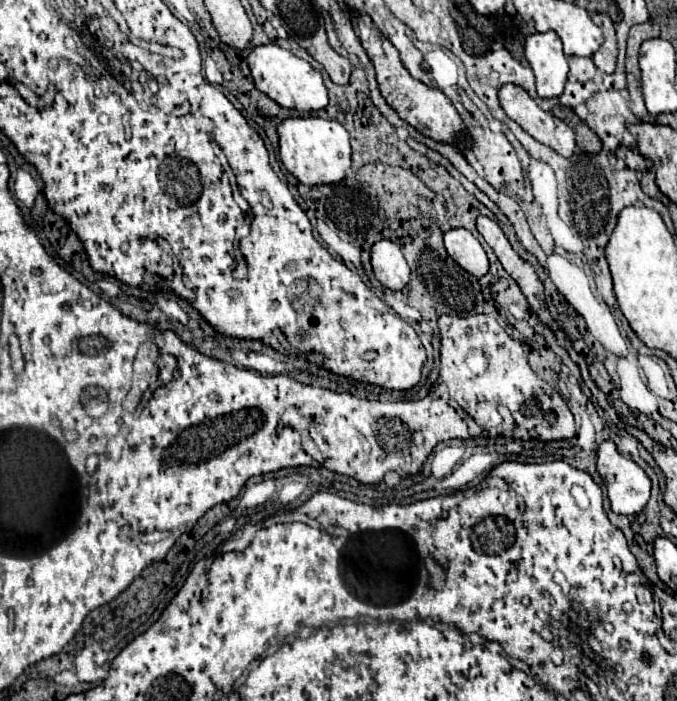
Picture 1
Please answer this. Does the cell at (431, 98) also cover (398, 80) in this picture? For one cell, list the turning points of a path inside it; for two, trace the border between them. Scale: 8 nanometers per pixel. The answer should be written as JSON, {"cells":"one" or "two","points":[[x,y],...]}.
{"cells":"one","points":[[415,90]]}

